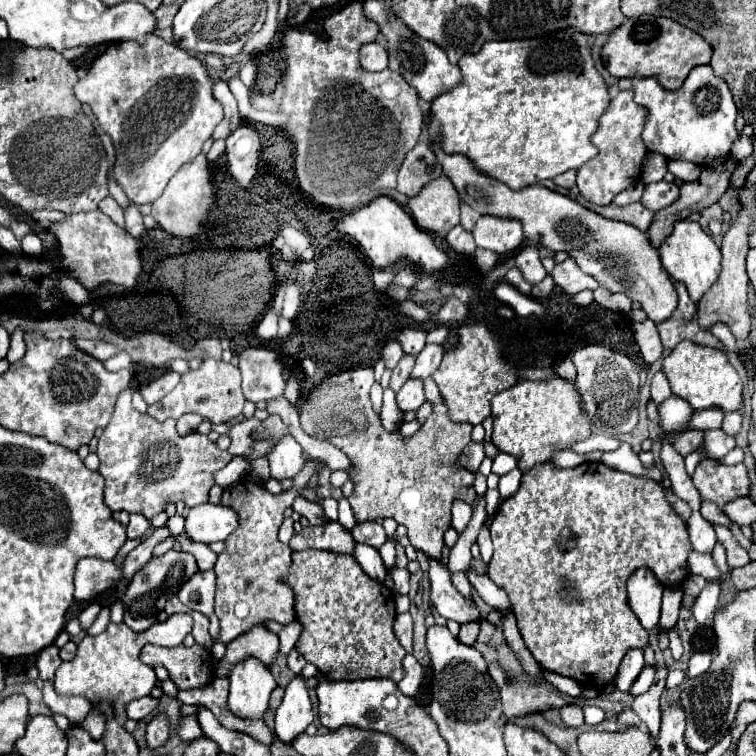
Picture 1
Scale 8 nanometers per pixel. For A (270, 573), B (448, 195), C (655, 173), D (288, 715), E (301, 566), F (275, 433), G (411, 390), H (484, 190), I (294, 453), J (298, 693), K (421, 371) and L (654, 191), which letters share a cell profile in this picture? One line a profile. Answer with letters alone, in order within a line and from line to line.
A
B
C
D J
E
F
G
H
I
K
L

